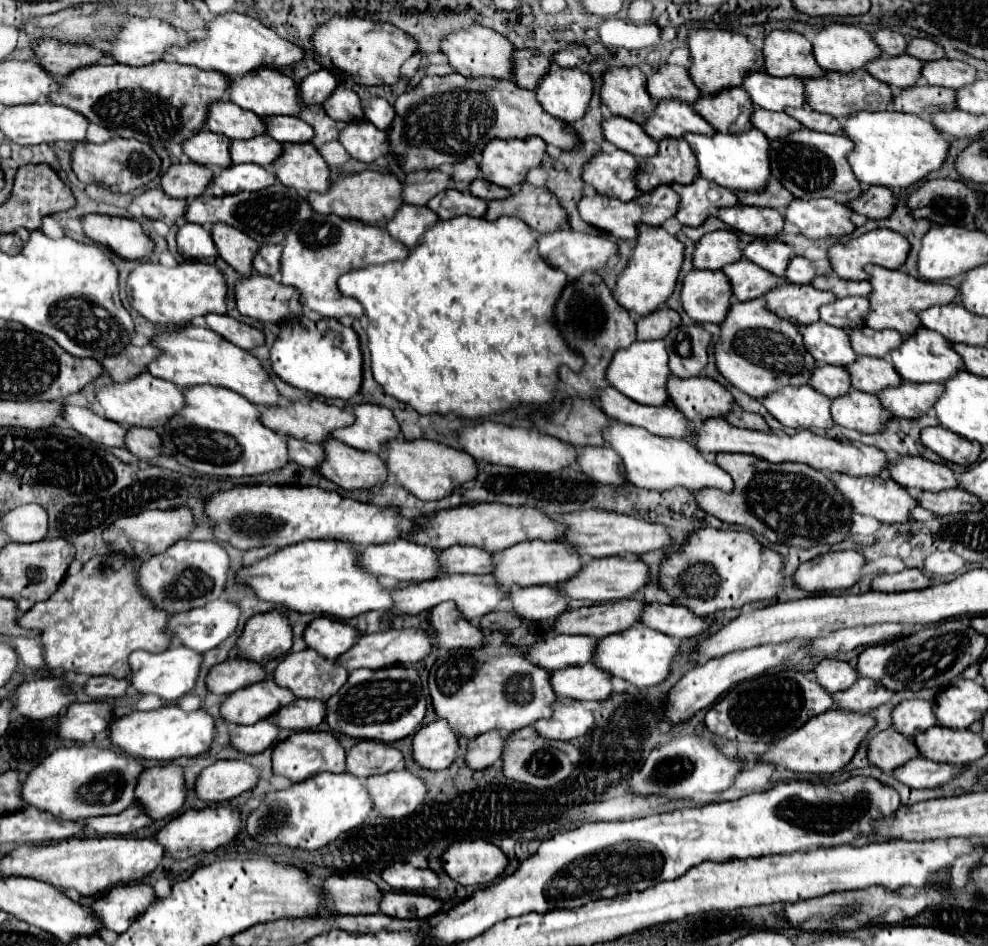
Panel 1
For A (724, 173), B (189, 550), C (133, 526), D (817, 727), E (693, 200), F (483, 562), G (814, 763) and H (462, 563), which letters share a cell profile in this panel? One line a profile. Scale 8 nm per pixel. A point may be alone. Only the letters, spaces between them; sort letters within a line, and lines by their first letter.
A
B
C
D G
E
F H

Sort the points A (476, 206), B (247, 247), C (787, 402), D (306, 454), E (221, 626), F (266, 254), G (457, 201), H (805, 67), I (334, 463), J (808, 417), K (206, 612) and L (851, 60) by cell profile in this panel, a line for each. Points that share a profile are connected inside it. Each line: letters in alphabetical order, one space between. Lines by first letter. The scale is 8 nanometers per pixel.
A G
B
C J
D
E K
F
H
I
L

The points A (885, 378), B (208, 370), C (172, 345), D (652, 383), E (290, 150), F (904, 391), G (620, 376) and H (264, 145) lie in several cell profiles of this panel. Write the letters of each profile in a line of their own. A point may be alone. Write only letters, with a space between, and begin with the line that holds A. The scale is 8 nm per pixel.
A
B C
D G
E
F
H

